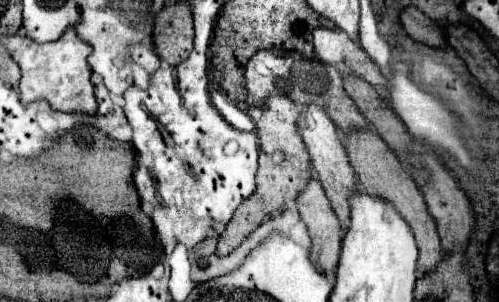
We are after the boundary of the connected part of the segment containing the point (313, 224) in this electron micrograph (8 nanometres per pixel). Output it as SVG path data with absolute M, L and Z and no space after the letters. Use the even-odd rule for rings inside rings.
M310 179L306 185L306 191L298 193L296 203L298 203L300 217L306 223L310 237L312 237L310 259L322 271L336 269L344 231L340 227L340 221L330 205L320 181Z

